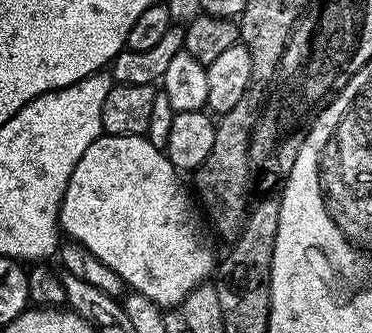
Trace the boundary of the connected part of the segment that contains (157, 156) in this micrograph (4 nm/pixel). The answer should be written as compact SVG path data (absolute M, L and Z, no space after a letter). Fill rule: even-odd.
M102 133L91 148L83 152L79 164L75 164L75 172L71 172L67 192L63 192L61 201L60 233L87 248L91 256L103 260L103 264L119 275L132 293L147 296L147 300L162 308L180 307L181 301L215 270L215 258L213 262L208 244L201 239L201 226L193 211L194 199L187 186L185 191L181 178L164 149L156 147L145 136Z

